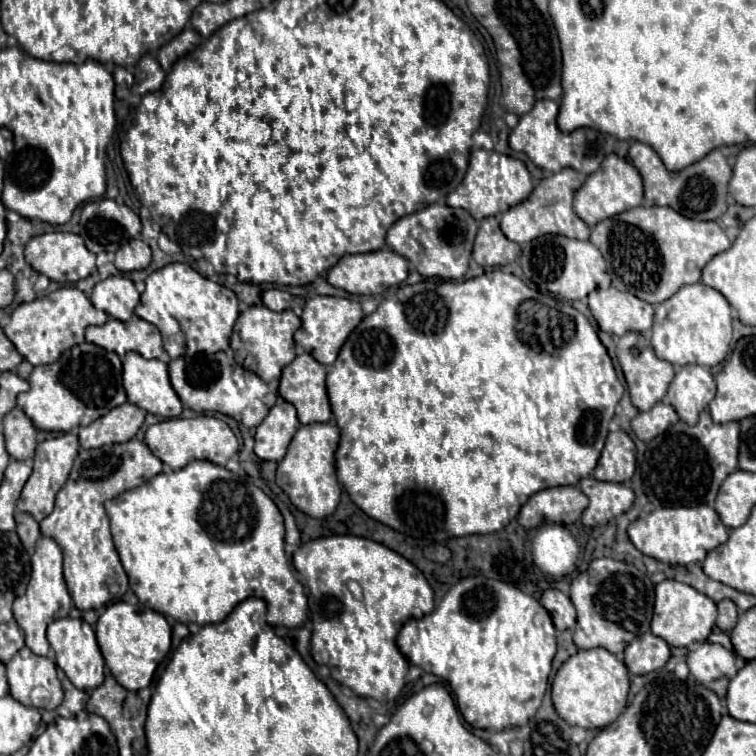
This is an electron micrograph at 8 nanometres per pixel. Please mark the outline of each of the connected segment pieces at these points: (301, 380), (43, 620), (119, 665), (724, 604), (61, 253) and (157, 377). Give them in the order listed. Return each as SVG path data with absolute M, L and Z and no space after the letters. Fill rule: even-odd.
M300 354L282 370L280 396L294 404L302 424L328 422L332 418L326 394L326 368L310 354Z
M42 536L36 544L36 552L32 554L32 572L26 594L14 600L14 618L26 636L26 646L34 654L38 656L48 654L50 644L46 640L46 626L54 620L66 618L70 614L70 608L72 608L72 596L62 576L62 550L52 538Z
M118 600L110 604L106 612L100 616L96 624L96 638L106 666L110 668L118 684L122 684L126 690L138 692L142 688L148 688L158 664L170 652L172 628L162 614L146 606L132 606L128 602Z
M722 600L718 602L718 620L716 626L724 632L730 632L738 622L738 608L732 600Z
M50 232L50 234L40 234L34 236L24 250L26 262L40 274L48 276L54 282L68 284L68 282L78 282L86 276L90 276L96 270L96 256L86 248L84 240L78 234L72 232Z
M128 352L124 356L124 390L128 396L128 402L140 406L142 410L164 416L164 418L176 418L182 414L182 402L178 394L174 392L168 376L168 364L162 360L146 360L138 356L138 352Z

